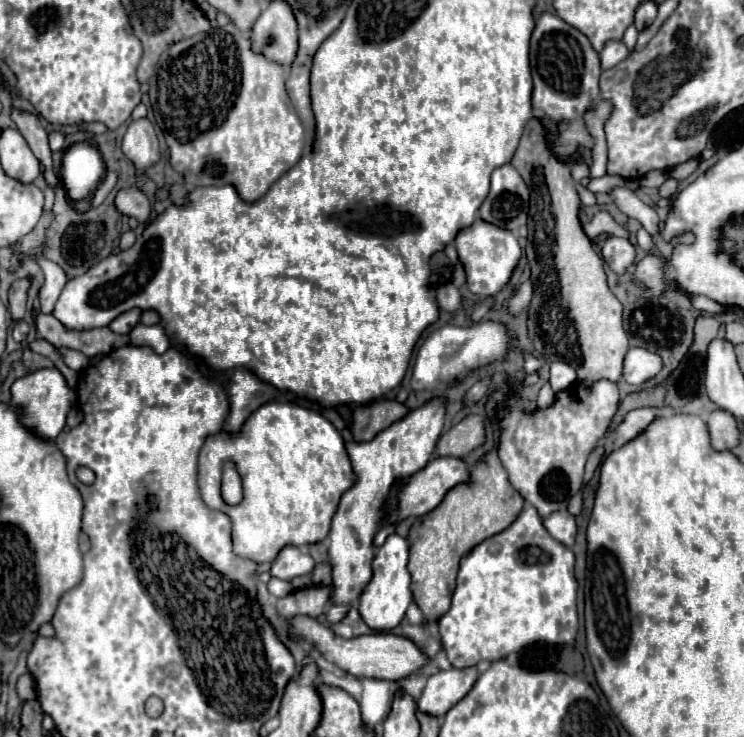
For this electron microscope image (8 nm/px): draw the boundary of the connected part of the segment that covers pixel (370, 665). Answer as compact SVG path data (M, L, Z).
M308 616L294 618L290 630L294 634L302 636L304 640L308 640L310 644L314 644L324 658L336 662L342 670L346 670L348 674L358 676L358 678L380 678L380 680L400 682L400 680L408 678L410 674L416 674L426 664L426 654L416 644L412 644L408 638L402 638L402 636L368 634L368 636L344 640L344 638L336 636L326 624L314 620L314 618L308 618Z

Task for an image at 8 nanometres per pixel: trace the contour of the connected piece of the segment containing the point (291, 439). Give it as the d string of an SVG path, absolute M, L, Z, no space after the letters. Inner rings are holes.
M268 402L250 414L238 438L226 438L224 432L210 436L198 460L198 490L208 508L226 512L232 518L234 552L256 560L258 564L272 562L284 546L310 546L322 542L330 532L332 516L342 494L352 488L356 474L340 432L316 410L294 402ZM224 460L232 460L244 482L244 500L238 506L228 506L220 496L220 468Z

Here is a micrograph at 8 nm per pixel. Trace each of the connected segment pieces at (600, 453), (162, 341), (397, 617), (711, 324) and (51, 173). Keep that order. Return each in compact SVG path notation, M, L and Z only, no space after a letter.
M596 446L594 452L592 452L590 458L588 458L588 464L586 464L586 482L592 480L594 472L600 468L602 460L604 460L604 448L602 448L602 446Z
M138 324L130 334L130 342L136 346L148 346L156 354L164 354L170 348L170 340L166 338L162 326L158 326L158 324L154 324L154 326Z
M398 534L388 536L384 546L376 550L376 556L372 562L372 580L362 590L360 602L358 602L358 612L370 630L380 632L380 630L396 628L402 622L408 606L412 604L410 572L406 564L408 564L408 542Z
M700 316L696 320L696 326L694 326L696 344L708 344L710 340L714 340L718 336L718 330L720 330L720 322L716 318Z
M12 112L12 120L18 124L20 134L26 138L30 150L34 152L40 166L44 168L42 174L44 174L46 184L50 188L56 188L60 184L60 180L58 180L58 174L54 170L54 164L52 164L52 152L48 148L48 134L40 126L38 118L32 114L26 114L26 112Z

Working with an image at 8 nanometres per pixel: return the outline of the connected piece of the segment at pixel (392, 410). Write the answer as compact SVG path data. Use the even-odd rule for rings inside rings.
M378 400L370 406L356 408L352 414L352 436L356 442L368 442L406 414L408 408L396 400Z

